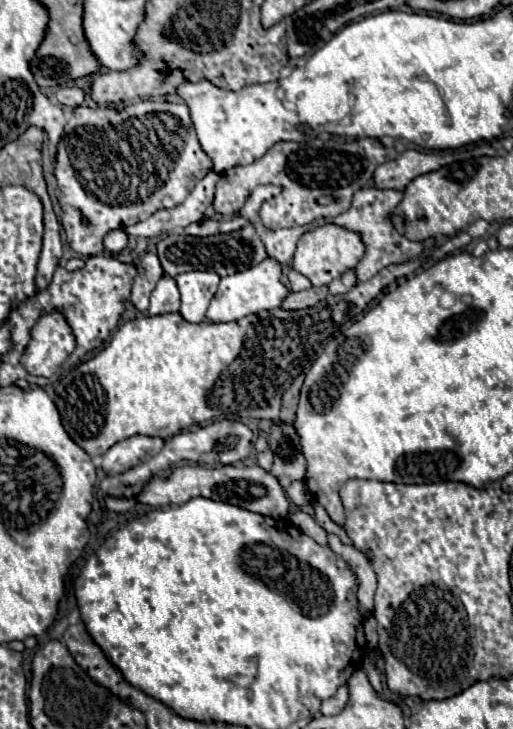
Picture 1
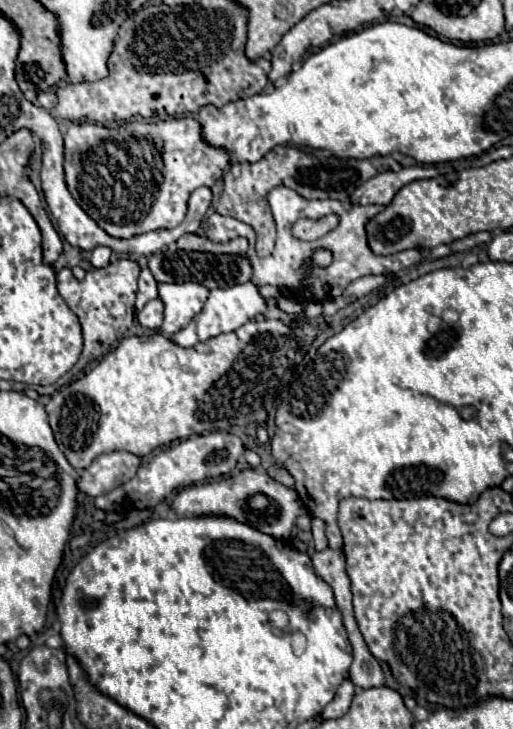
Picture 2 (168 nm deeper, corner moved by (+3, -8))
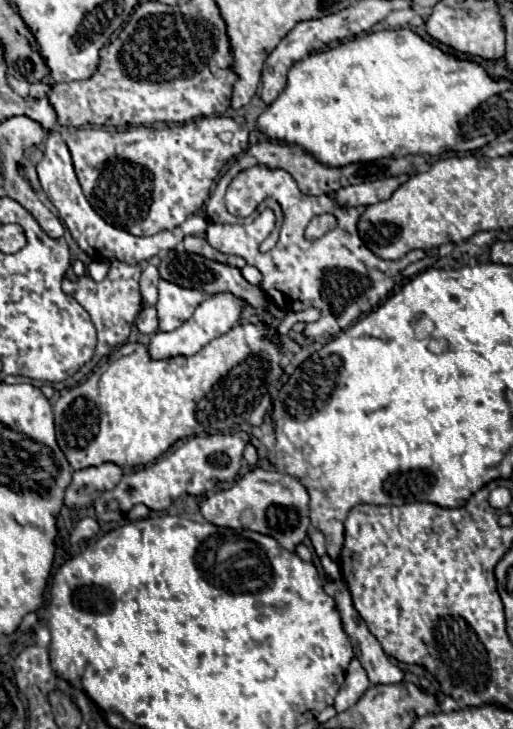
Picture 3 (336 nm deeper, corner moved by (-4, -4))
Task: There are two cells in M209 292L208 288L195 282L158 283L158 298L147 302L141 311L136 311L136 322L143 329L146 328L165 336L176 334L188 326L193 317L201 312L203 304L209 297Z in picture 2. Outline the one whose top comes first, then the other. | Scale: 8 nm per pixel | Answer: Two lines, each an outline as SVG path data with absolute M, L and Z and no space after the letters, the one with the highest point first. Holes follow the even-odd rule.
M195 282L158 283L158 297L163 303L163 322L157 331L163 335L176 334L189 325L201 312L209 290Z
M158 298L150 300L141 311L136 311L136 322L143 329L157 332L163 322L163 303Z

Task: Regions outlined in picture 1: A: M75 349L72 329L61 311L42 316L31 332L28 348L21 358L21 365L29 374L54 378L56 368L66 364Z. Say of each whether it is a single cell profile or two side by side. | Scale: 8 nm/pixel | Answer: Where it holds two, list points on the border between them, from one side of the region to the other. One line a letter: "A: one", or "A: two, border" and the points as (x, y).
A: one

